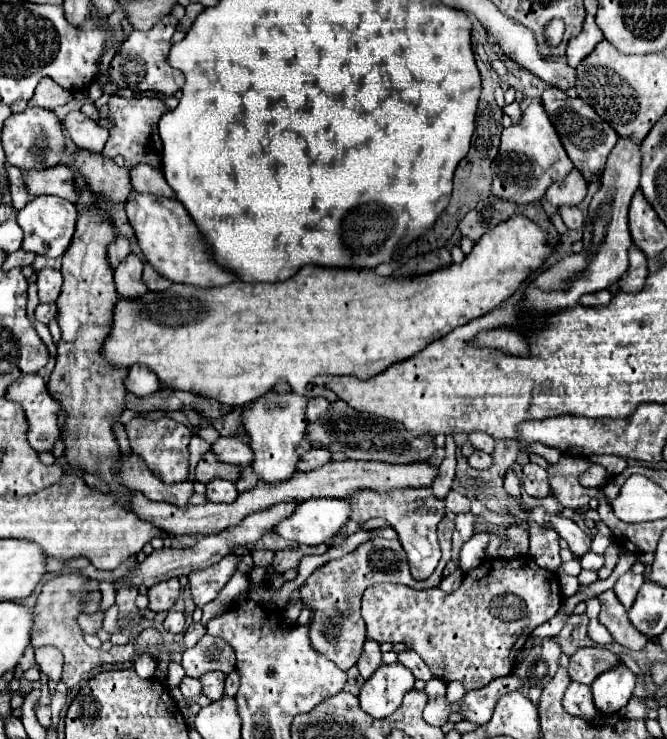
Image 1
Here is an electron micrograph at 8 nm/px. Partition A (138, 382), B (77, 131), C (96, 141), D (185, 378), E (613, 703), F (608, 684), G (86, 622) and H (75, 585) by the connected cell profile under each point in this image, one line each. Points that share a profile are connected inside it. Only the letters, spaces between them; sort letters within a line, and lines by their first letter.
A
B C
D
E F
G
H

